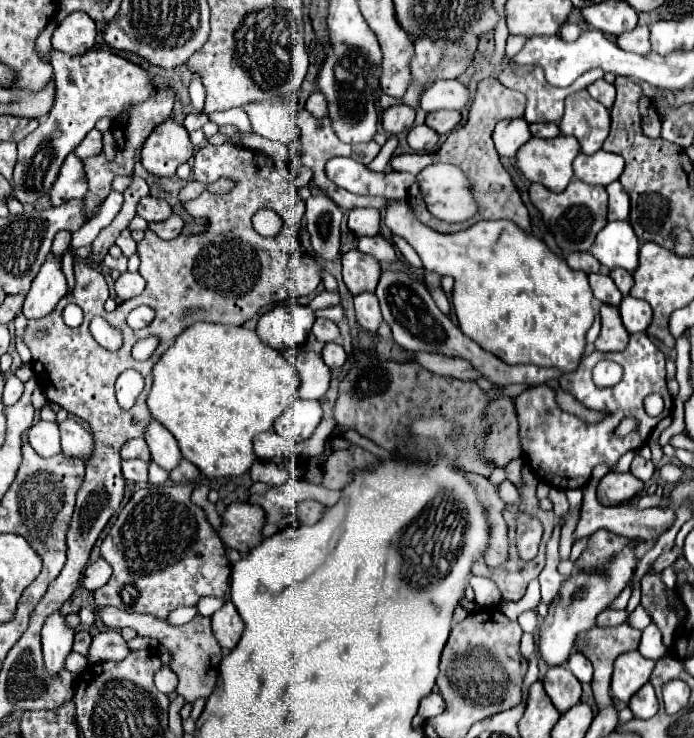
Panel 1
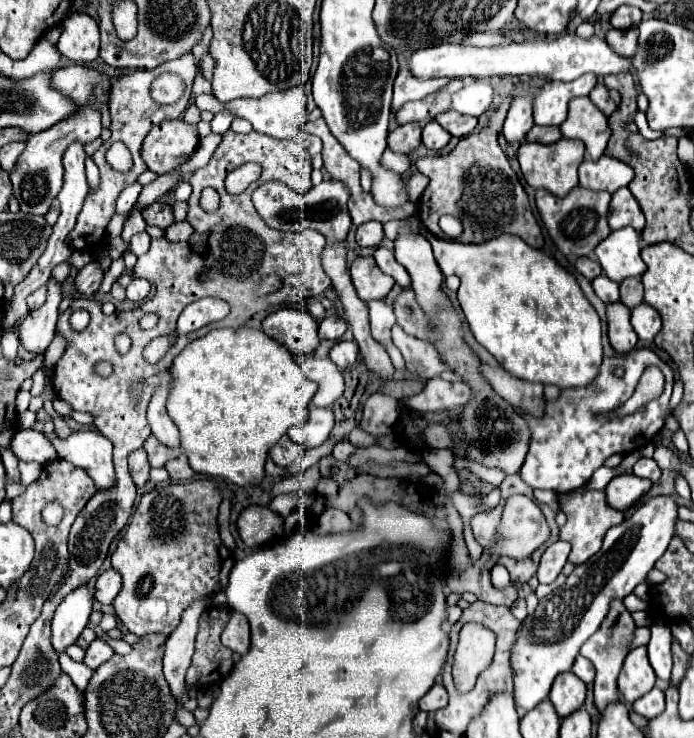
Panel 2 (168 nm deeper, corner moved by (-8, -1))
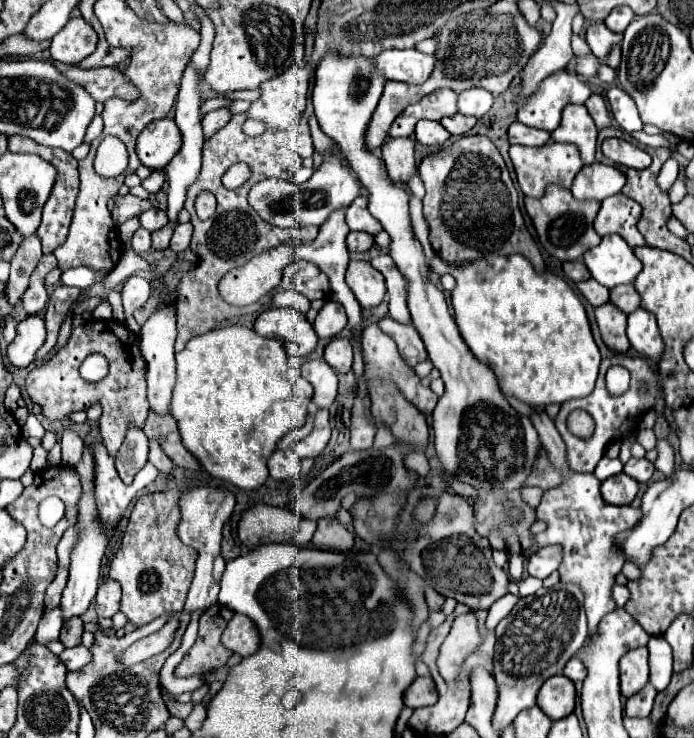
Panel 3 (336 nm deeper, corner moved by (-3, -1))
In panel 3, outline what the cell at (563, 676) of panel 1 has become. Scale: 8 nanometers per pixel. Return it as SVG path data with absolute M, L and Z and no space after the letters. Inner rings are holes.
M553 675L553 679L547 679L537 695L537 705L551 721L563 719L573 713L575 709L575 685L565 675Z

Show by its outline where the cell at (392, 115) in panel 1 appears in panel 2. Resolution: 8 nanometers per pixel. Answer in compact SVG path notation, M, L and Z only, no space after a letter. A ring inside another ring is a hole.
M406 123L398 125L394 131L388 133L388 147L398 153L412 153L420 145L420 123Z

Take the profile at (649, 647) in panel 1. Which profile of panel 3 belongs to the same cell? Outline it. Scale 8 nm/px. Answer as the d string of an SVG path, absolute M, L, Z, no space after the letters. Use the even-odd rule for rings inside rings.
M661 635L659 637L651 637L647 647L649 647L649 667L651 667L649 683L657 691L665 691L665 687L669 685L671 675L673 675L671 647Z

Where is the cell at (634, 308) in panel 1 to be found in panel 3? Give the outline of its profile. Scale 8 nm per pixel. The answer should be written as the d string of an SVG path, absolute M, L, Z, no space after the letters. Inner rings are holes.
M637 309L629 315L629 325L627 325L627 337L629 337L629 343L631 347L651 359L653 363L659 363L661 355L663 355L663 349L665 349L665 343L661 339L661 333L659 333L659 327L657 327L657 321L655 321L655 315L645 311L645 309Z

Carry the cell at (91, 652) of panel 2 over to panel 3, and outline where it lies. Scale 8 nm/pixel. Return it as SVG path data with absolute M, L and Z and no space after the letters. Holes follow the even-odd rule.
M77 645L73 649L65 649L59 655L59 659L67 667L67 671L79 671L81 667L85 667L85 663L89 663L89 657L91 657L91 653L83 645Z

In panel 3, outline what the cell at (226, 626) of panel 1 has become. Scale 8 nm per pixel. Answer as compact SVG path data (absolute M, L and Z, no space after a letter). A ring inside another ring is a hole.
M235 613L223 631L221 643L233 653L239 653L241 657L249 657L259 649L261 637L255 623L249 617Z

